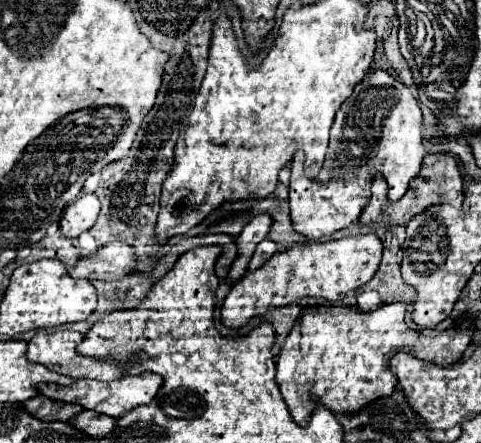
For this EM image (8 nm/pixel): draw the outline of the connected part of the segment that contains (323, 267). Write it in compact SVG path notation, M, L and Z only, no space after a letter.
M368 233L356 237L344 237L332 243L302 243L284 253L276 253L258 271L248 271L244 279L232 285L228 297L222 303L222 323L228 329L240 329L250 319L262 317L278 307L292 305L302 297L320 297L330 303L344 299L348 291L354 291L368 283L382 259L382 241Z

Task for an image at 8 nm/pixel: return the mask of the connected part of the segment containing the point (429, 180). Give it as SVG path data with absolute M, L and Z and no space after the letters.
M440 155L438 163L432 165L430 173L422 171L420 177L414 177L410 181L410 187L408 187L406 195L400 201L396 201L396 203L388 201L384 189L386 189L386 181L382 177L376 177L374 183L372 183L370 203L362 211L362 215L358 219L358 225L372 225L372 223L390 225L390 227L394 227L394 225L406 225L412 217L420 215L422 211L426 211L432 205L444 205L444 203L454 205L454 207L462 205L462 177L460 177L460 171L458 171L458 165L456 165L454 157L450 157L450 155Z

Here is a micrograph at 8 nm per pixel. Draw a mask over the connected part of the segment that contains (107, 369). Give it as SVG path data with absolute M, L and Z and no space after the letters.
M38 331L30 343L28 343L28 351L26 357L32 363L40 363L48 369L52 369L54 373L60 375L68 375L72 379L96 379L96 381L114 381L118 377L124 375L124 369L120 369L114 361L96 361L92 357L80 357L76 353L78 347L78 333L76 331L54 331L54 333L44 333Z

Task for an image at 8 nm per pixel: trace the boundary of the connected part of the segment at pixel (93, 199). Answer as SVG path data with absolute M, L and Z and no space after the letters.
M82 195L74 203L70 203L64 209L64 215L60 219L60 231L68 237L74 239L80 233L88 231L100 213L100 201L96 195Z

